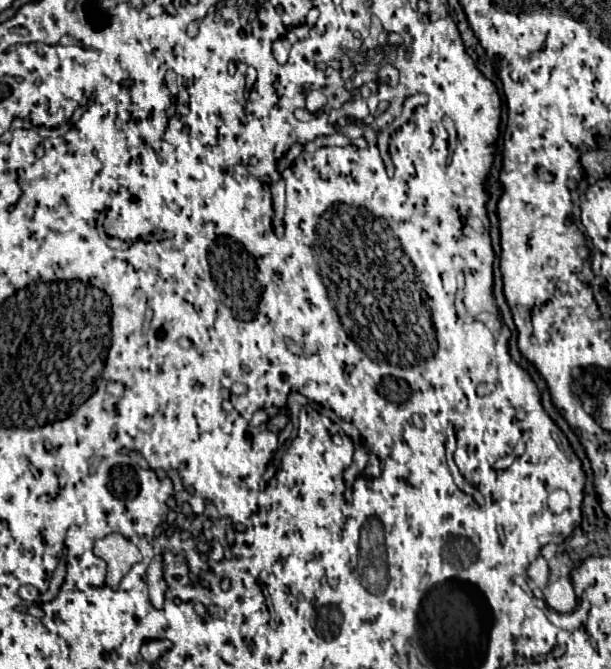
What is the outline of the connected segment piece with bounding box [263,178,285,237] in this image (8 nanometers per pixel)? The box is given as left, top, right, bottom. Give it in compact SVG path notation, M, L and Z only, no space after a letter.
M263 178L273 196L273 229L278 237L284 233L284 212L285 212L285 184L271 183L268 178Z

